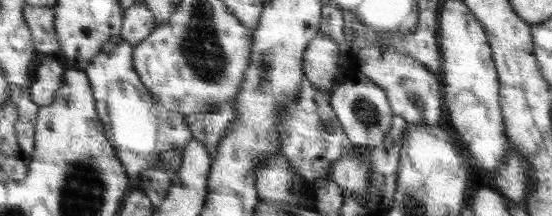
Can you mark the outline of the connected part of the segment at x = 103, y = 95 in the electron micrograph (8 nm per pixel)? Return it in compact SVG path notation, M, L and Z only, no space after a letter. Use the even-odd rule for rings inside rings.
M121 36L111 38L84 70L91 74L90 85L95 86L94 97L99 98L98 114L103 114L103 122L107 122L107 134L111 134L111 142L119 146L119 161L123 158L123 162L127 162L127 177L141 176L141 172L158 164L162 152L183 150L193 140L186 115L167 110L143 85L134 66L134 47Z

